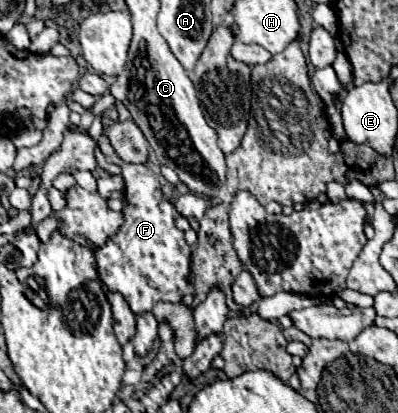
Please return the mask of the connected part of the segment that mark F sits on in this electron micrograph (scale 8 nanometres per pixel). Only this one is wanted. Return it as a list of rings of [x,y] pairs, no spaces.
[[[109,109],[95,118],[89,132],[99,138],[101,152],[115,164],[123,168],[125,180],[125,198],[127,204],[123,206],[121,214],[125,222],[119,226],[117,234],[107,238],[103,246],[97,248],[97,272],[109,292],[119,292],[133,314],[151,312],[159,322],[171,326],[175,336],[175,352],[179,358],[185,358],[193,352],[197,344],[195,320],[193,310],[183,304],[183,292],[189,286],[191,274],[191,248],[183,238],[183,232],[175,226],[177,210],[175,206],[163,196],[159,180],[155,172],[147,164],[121,164],[117,160],[113,148],[105,140],[102,131],[102,117],[118,116],[116,109]]]

